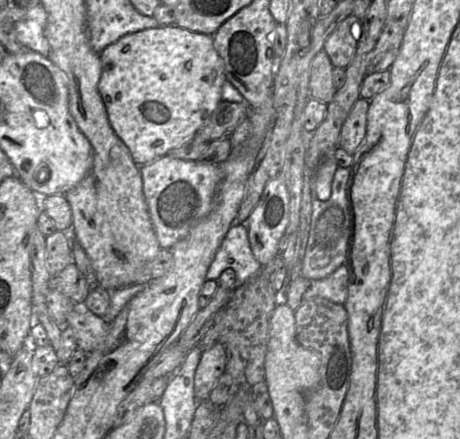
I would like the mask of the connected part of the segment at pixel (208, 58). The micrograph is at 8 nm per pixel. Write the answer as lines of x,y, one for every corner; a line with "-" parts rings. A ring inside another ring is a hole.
178,25
147,28
122,36
100,53
102,73
98,89
109,122
129,148
138,166
150,164
189,141
203,127
222,101
225,64
214,47
213,35

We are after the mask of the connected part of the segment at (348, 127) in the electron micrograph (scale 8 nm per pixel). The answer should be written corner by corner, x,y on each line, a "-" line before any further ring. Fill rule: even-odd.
359,98
342,126
339,147
354,155
367,133
367,115
370,100

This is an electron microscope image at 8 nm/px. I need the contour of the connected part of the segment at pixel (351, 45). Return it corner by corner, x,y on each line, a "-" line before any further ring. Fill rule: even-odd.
351,15
330,35
324,44
334,68
346,69
356,56
363,35
363,21

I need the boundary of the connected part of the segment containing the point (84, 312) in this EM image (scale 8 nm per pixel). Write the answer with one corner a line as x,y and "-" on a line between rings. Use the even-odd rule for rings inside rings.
75,304
65,326
74,330
78,349
89,354
106,339
109,325
101,317
86,309
84,304

